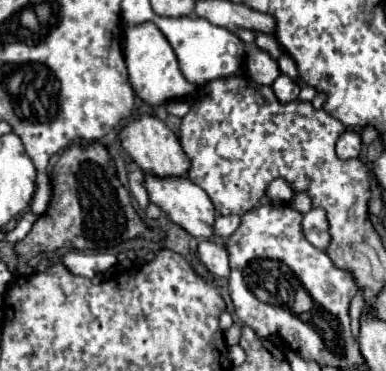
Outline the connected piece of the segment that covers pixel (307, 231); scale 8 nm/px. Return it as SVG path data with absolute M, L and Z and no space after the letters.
M312 209L302 217L302 233L306 241L310 241L318 249L326 249L330 235L328 235L328 221L324 209Z

